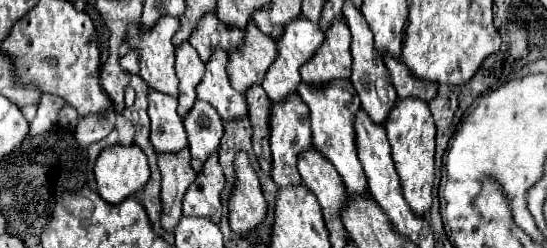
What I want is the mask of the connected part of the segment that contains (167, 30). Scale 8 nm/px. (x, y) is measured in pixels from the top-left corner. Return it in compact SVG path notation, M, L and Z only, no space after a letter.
M157 18L153 28L143 28L141 24L129 24L125 32L125 42L131 50L139 52L139 76L155 90L161 90L171 96L179 96L177 90L177 74L175 74L175 46L171 42L173 34L179 30L179 20L177 18Z

